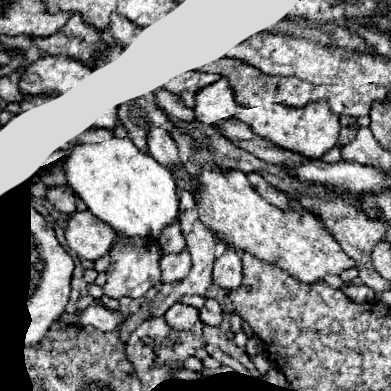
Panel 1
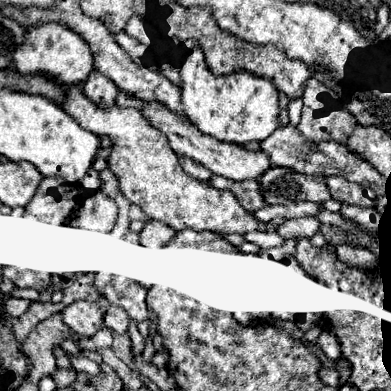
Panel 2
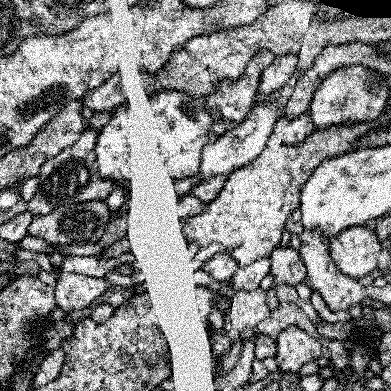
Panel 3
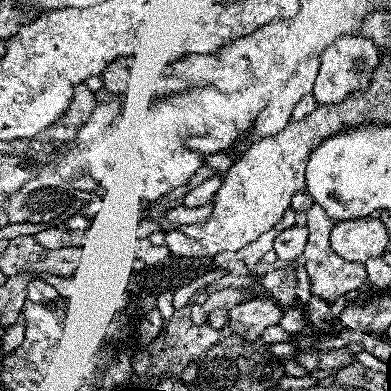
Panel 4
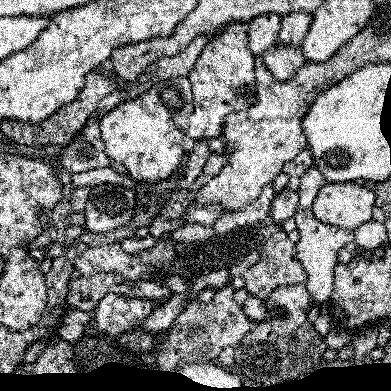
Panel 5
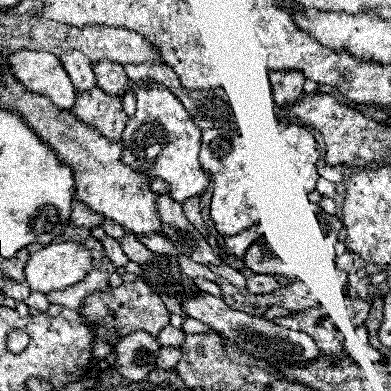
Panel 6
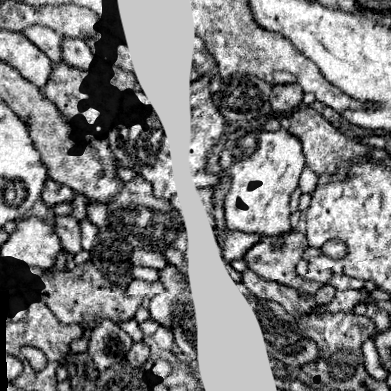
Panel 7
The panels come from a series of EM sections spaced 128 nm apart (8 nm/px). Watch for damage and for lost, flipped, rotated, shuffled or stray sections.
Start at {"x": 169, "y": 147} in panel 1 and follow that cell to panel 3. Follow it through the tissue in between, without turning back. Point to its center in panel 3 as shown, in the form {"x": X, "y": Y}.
{"x": 295, "y": 132}

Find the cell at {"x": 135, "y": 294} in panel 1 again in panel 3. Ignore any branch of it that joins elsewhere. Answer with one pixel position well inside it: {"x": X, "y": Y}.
{"x": 337, "y": 291}

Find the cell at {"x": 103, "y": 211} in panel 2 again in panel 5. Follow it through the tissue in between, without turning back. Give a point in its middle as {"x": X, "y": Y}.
{"x": 283, "y": 207}

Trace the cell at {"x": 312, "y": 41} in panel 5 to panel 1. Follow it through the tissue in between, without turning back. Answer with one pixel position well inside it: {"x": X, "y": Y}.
{"x": 51, "y": 75}

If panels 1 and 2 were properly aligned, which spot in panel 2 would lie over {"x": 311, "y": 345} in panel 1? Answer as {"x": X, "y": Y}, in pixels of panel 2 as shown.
{"x": 211, "y": 367}

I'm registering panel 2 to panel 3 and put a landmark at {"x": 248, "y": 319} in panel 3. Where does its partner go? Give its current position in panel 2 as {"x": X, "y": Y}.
{"x": 130, "y": 296}

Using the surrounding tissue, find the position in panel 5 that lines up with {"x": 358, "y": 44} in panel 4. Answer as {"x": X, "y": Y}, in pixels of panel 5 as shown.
{"x": 354, "y": 12}

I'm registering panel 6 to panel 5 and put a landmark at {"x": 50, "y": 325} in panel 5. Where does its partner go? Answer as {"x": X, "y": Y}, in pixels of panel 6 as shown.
{"x": 382, "y": 346}

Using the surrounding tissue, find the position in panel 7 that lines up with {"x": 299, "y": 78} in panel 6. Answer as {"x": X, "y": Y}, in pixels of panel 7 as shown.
{"x": 294, "y": 92}

